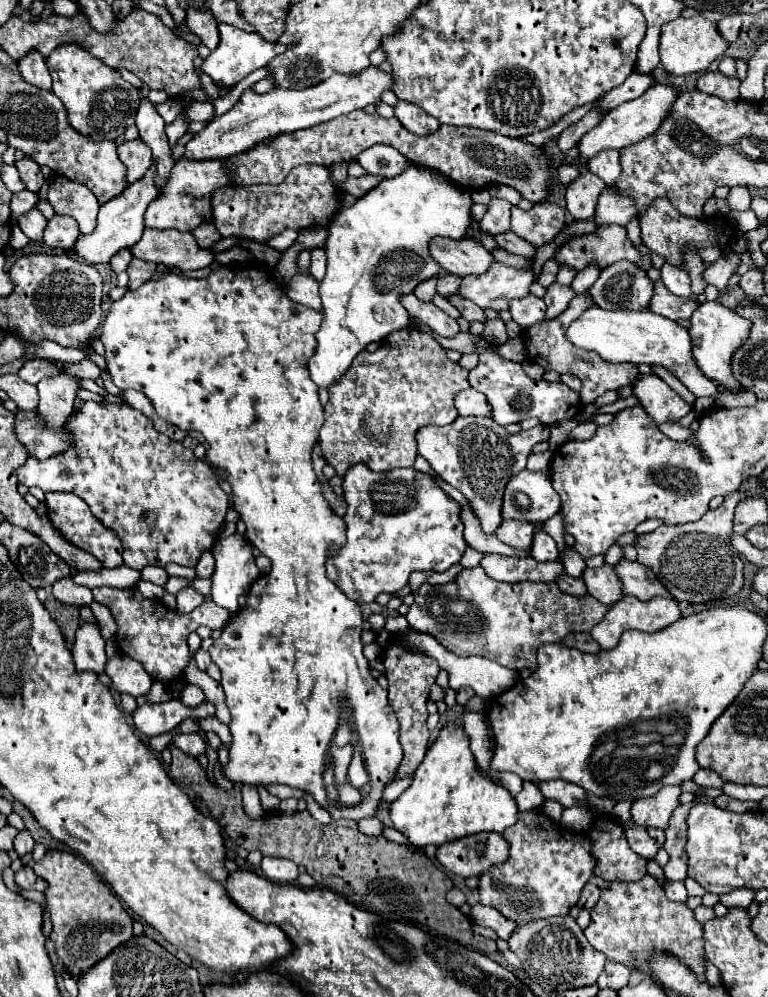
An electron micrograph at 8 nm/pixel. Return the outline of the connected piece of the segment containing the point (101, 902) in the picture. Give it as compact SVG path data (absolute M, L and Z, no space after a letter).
M47 851L45 857L35 863L33 871L49 883L49 889L45 891L47 911L51 913L53 923L49 937L55 943L59 961L75 981L105 959L115 947L133 937L133 917L81 857L69 851Z

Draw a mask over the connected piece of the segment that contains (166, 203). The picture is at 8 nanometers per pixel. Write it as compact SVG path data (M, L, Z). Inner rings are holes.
M187 157L177 159L161 195L147 207L145 225L153 229L179 229L179 231L197 229L203 221L213 219L211 195L215 189L231 185L229 177L231 173L225 171L221 159L205 159L205 161L195 161Z

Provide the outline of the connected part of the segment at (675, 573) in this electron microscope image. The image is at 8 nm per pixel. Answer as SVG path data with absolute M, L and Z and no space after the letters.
M735 491L725 497L721 507L707 511L703 519L685 525L661 525L653 533L639 535L637 561L649 567L679 603L707 603L727 599L741 589L743 561L731 545L733 513L737 503L745 501L749 493Z

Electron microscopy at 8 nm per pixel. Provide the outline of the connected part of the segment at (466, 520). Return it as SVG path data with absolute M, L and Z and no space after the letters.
M459 505L461 511L459 511L459 519L463 521L463 527L465 527L465 539L467 539L467 545L481 551L481 553L499 553L499 555L529 555L525 551L517 551L513 547L505 547L503 543L497 541L495 535L485 535L481 533L481 525L477 525L477 519L473 517L473 511L467 507L467 505Z

